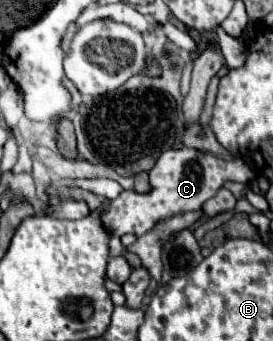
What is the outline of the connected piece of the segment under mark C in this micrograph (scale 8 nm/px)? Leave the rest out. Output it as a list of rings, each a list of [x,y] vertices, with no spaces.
[[[167,149],[155,163],[155,167],[149,171],[149,185],[151,189],[147,193],[135,193],[135,191],[121,191],[117,201],[111,201],[109,211],[101,217],[103,225],[113,235],[145,235],[149,233],[157,223],[169,221],[171,217],[187,211],[199,211],[201,205],[211,199],[225,181],[251,181],[255,177],[255,169],[247,159],[235,157],[231,161],[217,159],[215,155],[207,151],[195,151],[195,149]]]

